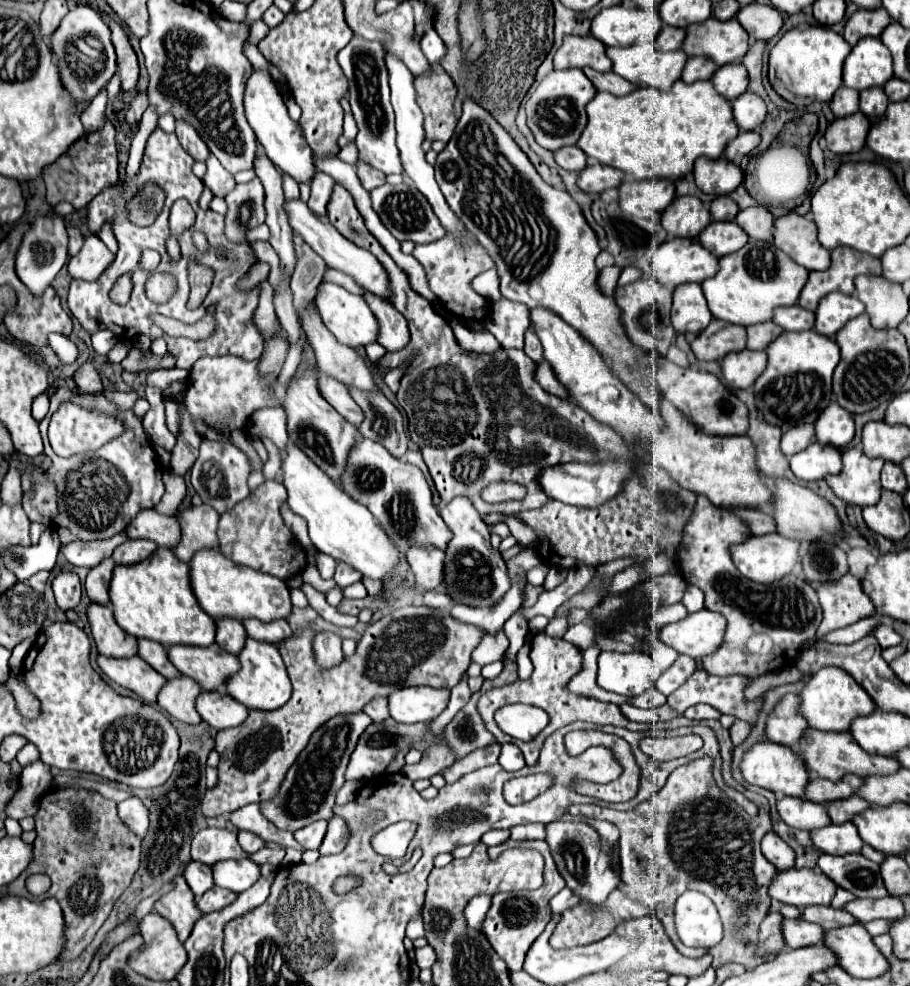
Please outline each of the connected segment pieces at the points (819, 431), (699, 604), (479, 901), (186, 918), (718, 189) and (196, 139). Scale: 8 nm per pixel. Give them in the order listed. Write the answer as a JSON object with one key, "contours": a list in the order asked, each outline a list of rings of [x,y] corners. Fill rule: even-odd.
{"contours":[[[[830,404],[824,414],[816,420],[816,438],[820,444],[830,444],[836,448],[844,448],[852,442],[856,428],[854,428],[854,416],[848,414],[838,404]]],[[[688,586],[682,604],[688,608],[688,612],[698,612],[704,608],[704,594],[696,586]]],[[[474,896],[468,902],[468,906],[464,910],[464,918],[466,918],[468,926],[472,926],[472,930],[482,932],[482,924],[484,924],[488,906],[490,906],[490,896]]],[[[176,876],[176,886],[156,902],[154,910],[172,922],[180,942],[184,942],[190,936],[196,920],[202,916],[202,912],[194,902],[190,886],[182,876]]],[[[702,156],[694,162],[694,178],[696,178],[696,186],[702,192],[722,196],[736,190],[742,184],[744,174],[738,164],[726,158],[712,160]]],[[[184,120],[176,122],[176,136],[182,144],[182,148],[194,158],[194,160],[206,160],[210,150],[208,146],[204,144],[204,140],[200,138],[200,134],[196,132],[196,128]]]]}

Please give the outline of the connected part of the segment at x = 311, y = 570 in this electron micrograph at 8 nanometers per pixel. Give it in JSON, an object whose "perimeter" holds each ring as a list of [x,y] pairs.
{"perimeter":[[[308,565],[302,573],[302,579],[303,582],[309,583],[310,585],[314,586],[316,590],[324,594],[326,594],[328,590],[336,586],[336,582],[334,581],[334,579],[323,580],[318,569],[315,566]]]}

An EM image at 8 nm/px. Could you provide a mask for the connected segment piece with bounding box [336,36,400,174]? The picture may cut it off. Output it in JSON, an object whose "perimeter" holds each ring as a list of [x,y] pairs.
{"perimeter":[[[354,36],[346,48],[338,52],[338,64],[348,78],[350,84],[350,106],[358,124],[356,146],[360,158],[370,166],[376,166],[384,174],[398,172],[400,174],[400,152],[396,148],[396,130],[394,130],[394,110],[390,104],[390,86],[388,86],[388,70],[384,60],[382,44],[372,44],[360,36]]]}

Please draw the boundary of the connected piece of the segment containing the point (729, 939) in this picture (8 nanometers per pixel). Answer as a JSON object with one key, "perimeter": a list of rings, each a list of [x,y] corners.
{"perimeter":[[[710,756],[692,760],[690,764],[676,768],[668,776],[664,788],[646,802],[640,802],[632,812],[616,812],[592,804],[570,806],[568,812],[612,822],[620,832],[626,832],[626,836],[638,836],[636,840],[640,840],[640,844],[650,840],[648,846],[652,846],[654,860],[660,872],[656,892],[656,898],[660,902],[656,902],[656,914],[662,920],[670,938],[674,936],[676,940],[676,898],[684,890],[698,890],[716,904],[720,920],[724,924],[724,938],[718,946],[710,950],[710,954],[714,956],[712,968],[736,962],[742,964],[746,970],[754,970],[768,960],[766,956],[756,956],[756,950],[758,928],[770,908],[770,896],[766,894],[766,886],[770,886],[776,876],[776,868],[760,852],[762,836],[772,830],[770,806],[768,800],[760,796],[758,816],[750,816],[746,810],[742,810],[734,800],[726,796],[724,790],[716,786]]]}

